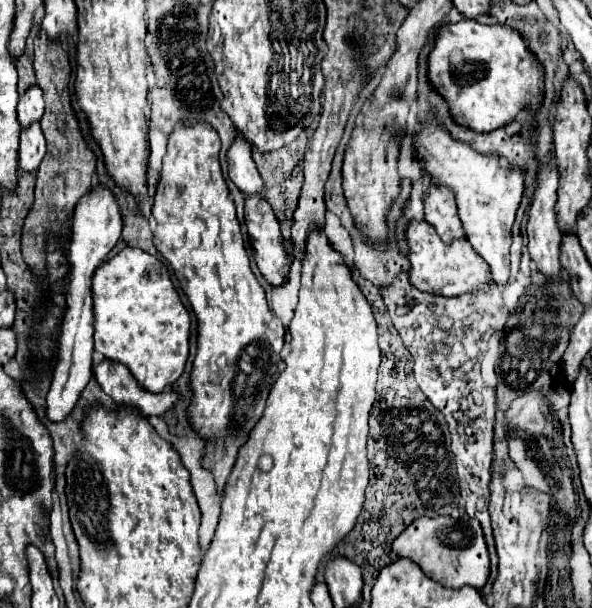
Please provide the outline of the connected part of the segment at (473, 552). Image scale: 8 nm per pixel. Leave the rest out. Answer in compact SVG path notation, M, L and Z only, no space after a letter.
M446 515L418 517L394 539L392 549L398 551L400 557L418 563L430 579L450 589L470 585L480 591L490 575L488 547L478 519L452 519Z

